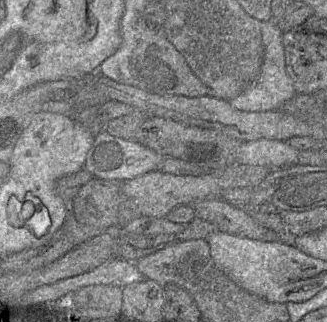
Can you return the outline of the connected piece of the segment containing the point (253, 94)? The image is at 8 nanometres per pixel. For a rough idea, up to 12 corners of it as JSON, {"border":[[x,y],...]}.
{"border":[[261,23],[264,59],[232,107],[279,110],[296,95],[286,71],[283,32]]}

